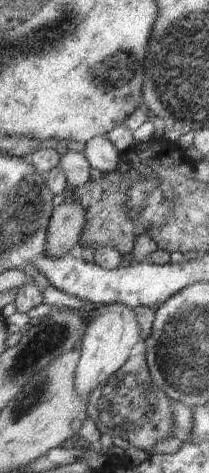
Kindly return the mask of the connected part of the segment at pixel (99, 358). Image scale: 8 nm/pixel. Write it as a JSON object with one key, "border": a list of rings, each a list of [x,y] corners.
{"border":[[[113,303],[108,306],[91,307],[87,312],[90,320],[81,341],[79,362],[74,376],[75,394],[80,399],[90,399],[91,393],[102,382],[118,373],[126,360],[131,358],[134,345],[140,341],[140,328],[132,309]]]}

